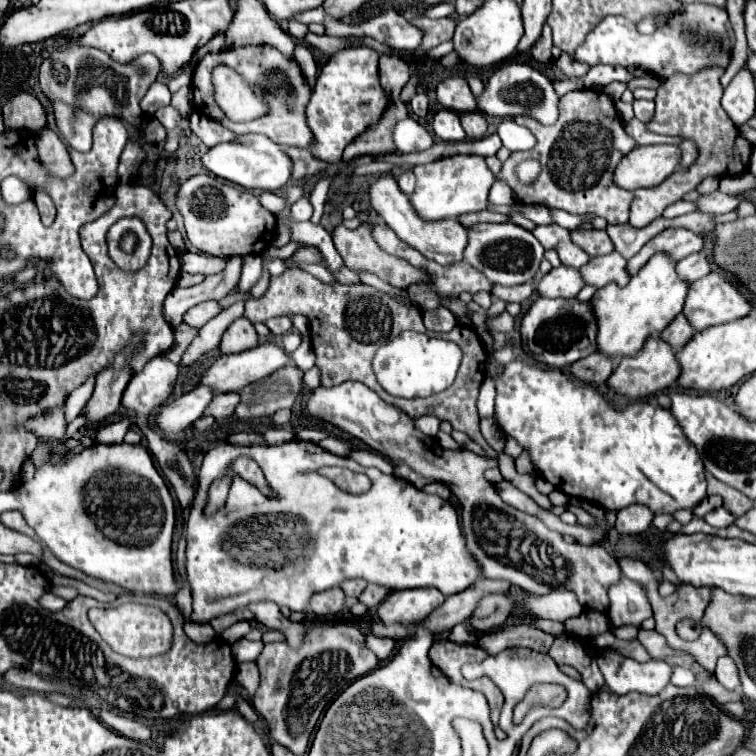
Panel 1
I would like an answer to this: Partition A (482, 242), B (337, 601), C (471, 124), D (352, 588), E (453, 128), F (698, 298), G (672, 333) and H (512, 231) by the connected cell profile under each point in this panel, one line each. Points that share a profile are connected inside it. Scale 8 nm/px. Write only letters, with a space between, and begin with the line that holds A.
A H
B
C
D
E
F
G

